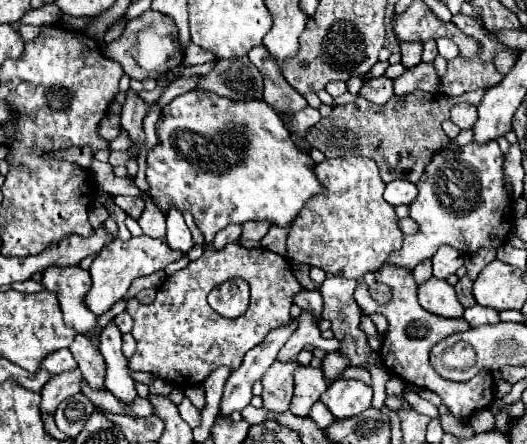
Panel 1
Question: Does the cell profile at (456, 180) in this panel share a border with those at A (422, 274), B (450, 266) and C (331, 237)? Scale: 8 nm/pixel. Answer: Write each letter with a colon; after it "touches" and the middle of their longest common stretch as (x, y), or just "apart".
A: touches (420, 262)
B: touches (447, 246)
C: touches (394, 251)

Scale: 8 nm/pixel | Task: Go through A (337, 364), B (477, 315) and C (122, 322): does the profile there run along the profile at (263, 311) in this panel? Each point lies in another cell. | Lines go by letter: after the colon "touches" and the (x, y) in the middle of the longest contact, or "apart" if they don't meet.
A: apart
B: apart
C: touches (132, 319)

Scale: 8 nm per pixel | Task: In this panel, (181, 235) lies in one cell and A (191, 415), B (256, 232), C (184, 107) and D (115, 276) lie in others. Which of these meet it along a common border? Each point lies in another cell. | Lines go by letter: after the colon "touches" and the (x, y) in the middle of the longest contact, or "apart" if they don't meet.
A: apart
B: apart
C: touches (176, 207)
D: touches (170, 247)

